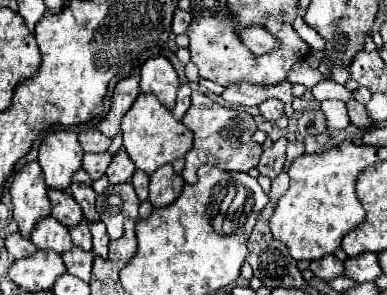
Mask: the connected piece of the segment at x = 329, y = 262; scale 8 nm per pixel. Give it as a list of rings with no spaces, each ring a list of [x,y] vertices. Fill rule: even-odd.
[[[324,255],[310,263],[310,271],[320,279],[334,279],[342,275],[342,261],[338,261],[334,255]]]

